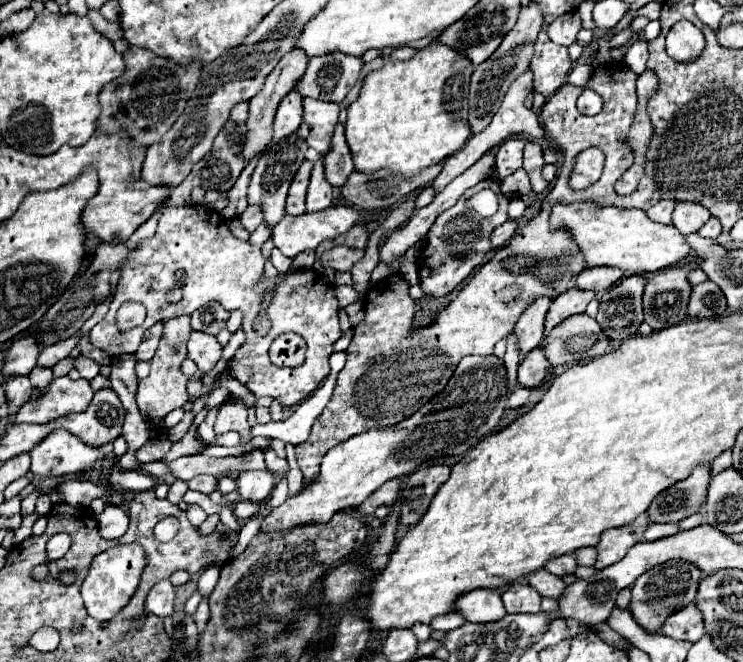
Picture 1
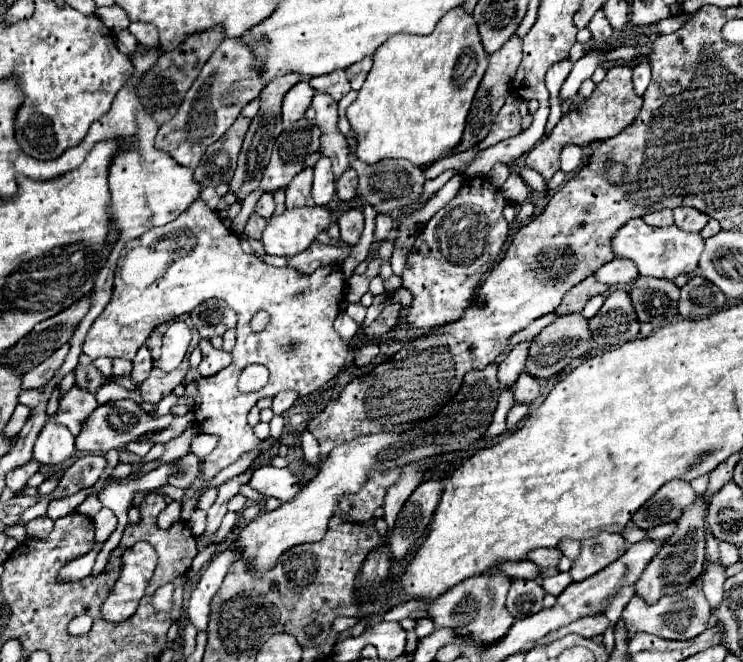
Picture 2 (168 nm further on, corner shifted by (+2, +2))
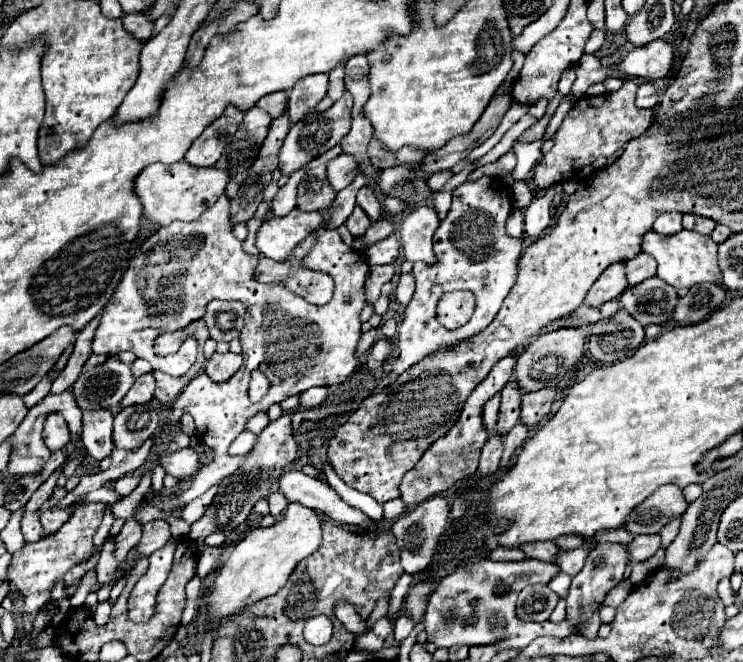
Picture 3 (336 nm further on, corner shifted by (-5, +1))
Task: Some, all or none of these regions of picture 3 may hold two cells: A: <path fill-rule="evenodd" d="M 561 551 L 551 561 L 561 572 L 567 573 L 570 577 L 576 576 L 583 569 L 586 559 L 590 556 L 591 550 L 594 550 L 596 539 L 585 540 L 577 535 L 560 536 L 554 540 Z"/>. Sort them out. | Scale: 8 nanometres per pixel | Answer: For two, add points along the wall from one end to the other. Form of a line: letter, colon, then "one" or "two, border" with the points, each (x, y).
A: two, border (585, 540), (578, 548), (561, 550)

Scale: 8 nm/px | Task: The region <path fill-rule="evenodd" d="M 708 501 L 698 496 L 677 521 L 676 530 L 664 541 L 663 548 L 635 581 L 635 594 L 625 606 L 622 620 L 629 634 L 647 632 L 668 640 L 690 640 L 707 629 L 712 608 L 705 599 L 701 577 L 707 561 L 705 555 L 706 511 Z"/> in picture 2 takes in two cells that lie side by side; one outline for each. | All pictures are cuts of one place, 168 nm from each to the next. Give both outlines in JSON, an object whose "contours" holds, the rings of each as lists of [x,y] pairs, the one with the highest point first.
{"contours":[[[[698,496],[691,507],[687,507],[677,521],[676,530],[664,541],[663,548],[655,553],[654,558],[644,568],[639,580],[635,581],[635,594],[642,597],[647,605],[653,605],[665,596],[681,593],[701,579],[707,561],[705,555],[706,511],[708,501]]],[[[697,579],[687,590],[665,596],[653,605],[647,605],[642,597],[634,595],[623,609],[620,620],[624,622],[629,634],[647,632],[668,640],[690,640],[707,629],[707,623],[711,616],[712,608],[705,599],[702,581]]]]}

